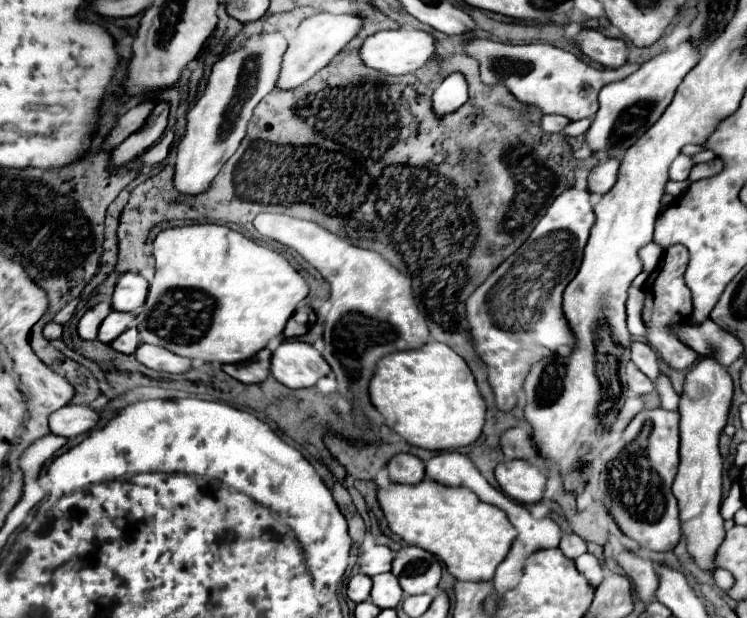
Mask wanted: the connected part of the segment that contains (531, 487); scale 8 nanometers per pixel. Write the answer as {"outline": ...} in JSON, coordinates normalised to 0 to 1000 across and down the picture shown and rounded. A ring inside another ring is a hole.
{"outline":[[[704,743],[672,746],[661,759],[669,791],[693,814],[718,814],[726,807],[731,769]]]}

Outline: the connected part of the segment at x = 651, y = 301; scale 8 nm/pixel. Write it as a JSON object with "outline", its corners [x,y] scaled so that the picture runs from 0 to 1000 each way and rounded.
{"outline":[[[900,396],[894,406],[889,406],[886,422],[881,426],[881,432],[870,442],[867,455],[862,458],[862,474],[865,474],[865,487],[862,487],[862,503],[859,503],[859,519],[865,526],[865,552],[881,565],[881,571],[886,574],[886,581],[902,594],[902,597],[918,597],[924,594],[932,581],[934,571],[926,568],[924,561],[918,561],[916,555],[910,555],[900,539],[897,529],[900,523],[910,523],[918,519],[921,510],[926,506],[926,481],[924,481],[924,468],[916,458],[916,439],[921,432],[921,403],[916,403],[913,396]]]}

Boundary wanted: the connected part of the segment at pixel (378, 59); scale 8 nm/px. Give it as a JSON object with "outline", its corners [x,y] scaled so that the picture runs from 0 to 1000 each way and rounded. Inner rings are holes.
{"outline":[[[525,47],[525,50],[506,50],[495,57],[482,76],[482,95],[490,108],[503,112],[509,118],[541,121],[562,112],[578,92],[578,83],[581,83],[581,63],[576,53],[560,47]]]}

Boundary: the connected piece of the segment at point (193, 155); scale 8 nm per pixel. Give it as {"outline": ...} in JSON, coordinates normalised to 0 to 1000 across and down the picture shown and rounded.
{"outline":[[[359,47],[353,53],[332,60],[324,76],[303,86],[284,105],[270,154],[249,186],[249,215],[238,231],[233,303],[241,312],[273,312],[297,267],[316,248],[321,228],[329,218],[329,202],[337,189],[340,173],[364,147],[364,134],[369,134],[369,115],[375,112],[380,83],[380,53],[375,47]]]}

